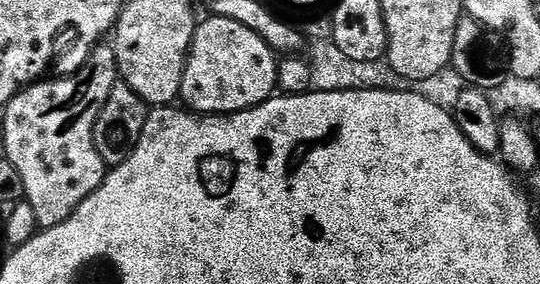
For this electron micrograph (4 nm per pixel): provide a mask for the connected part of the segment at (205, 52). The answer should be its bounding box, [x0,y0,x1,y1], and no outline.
[180,16,278,114]

